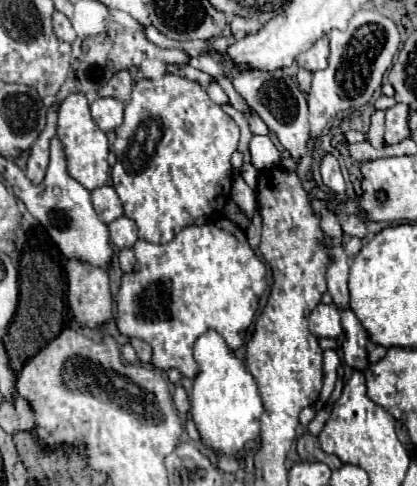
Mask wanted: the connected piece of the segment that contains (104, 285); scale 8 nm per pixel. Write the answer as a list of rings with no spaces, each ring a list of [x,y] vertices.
[[[72,258],[66,264],[66,274],[68,304],[78,324],[96,328],[106,322],[112,316],[108,270]]]

